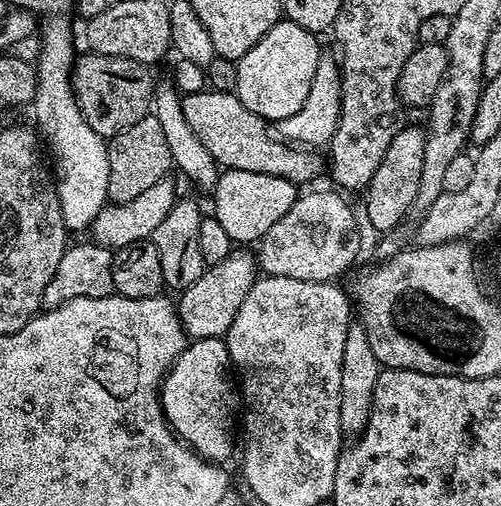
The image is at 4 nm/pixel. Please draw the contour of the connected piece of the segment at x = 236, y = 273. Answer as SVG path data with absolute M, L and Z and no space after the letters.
M234 250L226 258L222 258L222 262L205 267L198 282L179 293L178 311L185 333L197 340L205 340L211 336L223 337L234 322L242 302L246 302L246 294L250 294L250 290L256 285L257 279L258 260L248 250Z

